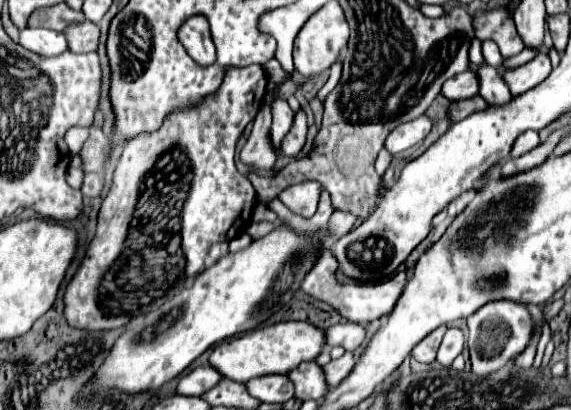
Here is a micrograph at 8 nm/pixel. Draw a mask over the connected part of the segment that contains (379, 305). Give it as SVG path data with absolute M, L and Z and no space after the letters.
M318 252L318 258L312 266L312 270L306 274L306 278L302 280L302 290L318 300L324 300L328 304L332 304L346 320L350 322L358 322L358 324L370 324L386 314L390 314L390 310L394 308L396 300L400 298L404 286L406 286L406 272L398 272L392 280L384 282L384 284L376 284L376 286L366 286L366 284L340 284L336 280L336 272L338 272L338 262L330 252Z

